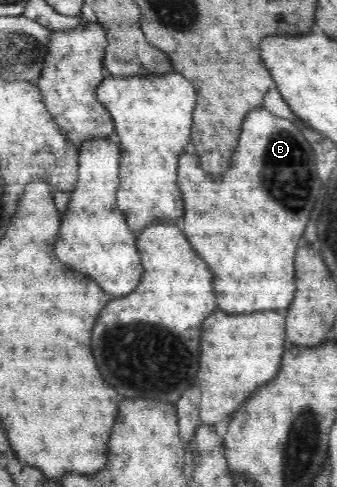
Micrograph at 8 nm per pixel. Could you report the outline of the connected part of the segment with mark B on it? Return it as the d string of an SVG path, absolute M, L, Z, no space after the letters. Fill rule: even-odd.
M257 109L257 111L251 111L247 115L247 119L242 122L241 133L239 135L237 149L235 149L235 155L233 155L233 163L231 163L231 169L227 173L223 173L221 179L211 179L205 171L201 171L199 167L199 159L193 157L193 155L181 155L179 159L179 177L178 181L181 185L180 192L184 201L184 213L182 228L187 237L189 243L193 245L193 250L197 251L201 255L201 259L207 263L207 267L211 269L213 277L215 277L215 295L217 295L217 307L223 309L227 315L243 315L243 313L255 313L255 311L279 311L279 309L288 309L291 302L293 302L296 293L296 281L295 281L295 267L293 267L293 261L295 261L295 253L297 253L297 241L303 237L303 231L307 227L307 221L309 221L309 215L315 207L315 201L317 201L317 195L321 191L321 181L317 177L316 157L315 153L310 146L310 143L302 134L301 128L297 124L285 119L283 117L277 117L276 115L269 115L265 109Z

